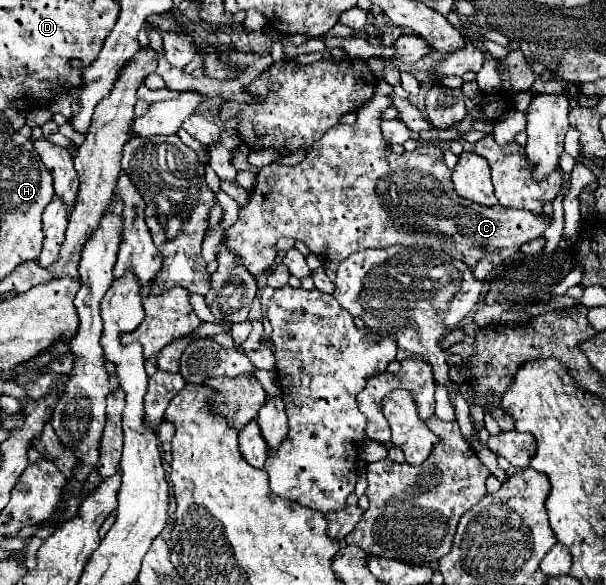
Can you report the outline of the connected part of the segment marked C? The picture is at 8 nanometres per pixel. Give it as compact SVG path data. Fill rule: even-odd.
M374 95L356 111L358 119L354 125L340 123L340 127L332 127L332 131L324 133L320 143L312 147L302 163L294 167L270 163L260 169L258 183L252 189L248 205L240 209L240 219L226 233L228 247L242 255L244 265L254 277L260 277L274 263L276 241L280 237L292 237L304 241L310 253L334 265L340 265L348 255L362 249L384 249L390 245L430 247L466 263L478 281L486 281L486 277L504 259L518 253L524 243L542 237L550 227L552 215L536 215L532 211L500 205L486 207L456 195L450 179L452 171L444 165L444 157L438 147L420 145L412 153L392 153L380 133L380 115L392 105L392 99L388 97L390 95Z

